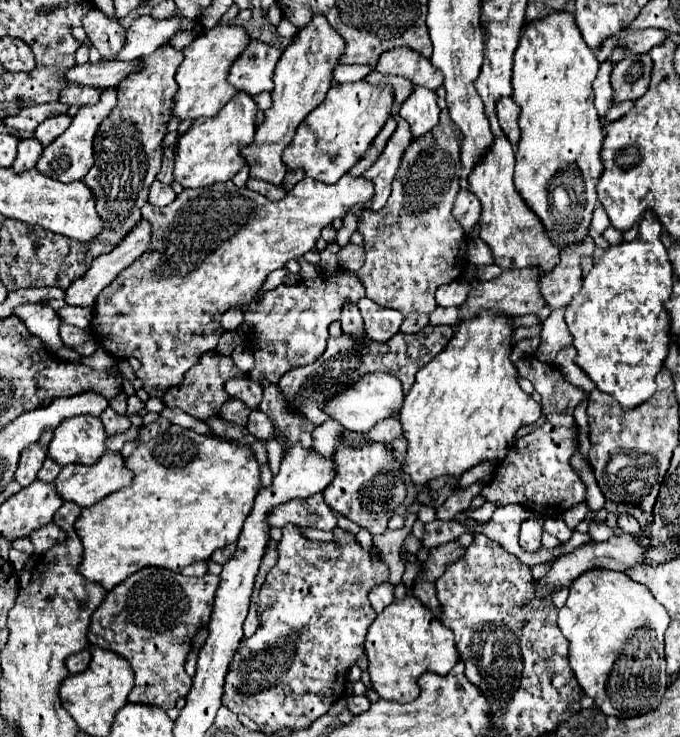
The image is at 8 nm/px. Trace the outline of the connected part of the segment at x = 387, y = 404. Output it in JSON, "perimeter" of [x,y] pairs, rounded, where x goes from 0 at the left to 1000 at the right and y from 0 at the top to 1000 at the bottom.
{"perimeter":[[[550,505],[550,507],[538,507],[532,510],[524,521],[518,521],[512,529],[494,535],[491,540],[485,540],[476,551],[476,559],[500,573],[509,583],[524,583],[524,586],[532,586],[538,589],[550,573],[556,570],[565,570],[565,567],[574,567],[574,562],[579,556],[588,556],[594,545],[594,532],[591,532],[591,521],[585,513],[579,510],[571,510],[571,507],[562,507],[562,505]]]}

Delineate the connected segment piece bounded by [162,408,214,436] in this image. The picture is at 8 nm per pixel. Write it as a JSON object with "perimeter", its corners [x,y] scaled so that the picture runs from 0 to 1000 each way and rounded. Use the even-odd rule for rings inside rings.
{"perimeter":[[[241,554],[238,564],[247,567],[247,570],[250,570],[253,575],[259,575],[259,578],[271,578],[271,581],[288,583],[291,589],[303,589],[303,592],[306,592],[306,589],[315,589],[312,581],[309,581],[303,573],[276,564],[276,562],[274,562],[271,556],[265,556],[265,554]]]}

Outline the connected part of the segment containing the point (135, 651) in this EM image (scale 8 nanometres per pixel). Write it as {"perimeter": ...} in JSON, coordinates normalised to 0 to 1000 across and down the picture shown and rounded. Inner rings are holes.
{"perimeter":[[[215,771],[215,776],[200,776],[185,787],[185,792],[174,792],[168,803],[156,806],[156,814],[132,839],[129,871],[135,877],[162,882],[179,893],[185,893],[197,909],[197,934],[188,942],[188,953],[194,955],[221,955],[250,963],[259,958],[262,947],[271,947],[279,939],[282,920],[271,909],[274,890],[279,885],[279,868],[291,858],[294,849],[303,849],[312,833],[315,806],[324,792],[324,782],[300,779],[294,784],[274,784],[262,776],[244,776],[241,771]]]}

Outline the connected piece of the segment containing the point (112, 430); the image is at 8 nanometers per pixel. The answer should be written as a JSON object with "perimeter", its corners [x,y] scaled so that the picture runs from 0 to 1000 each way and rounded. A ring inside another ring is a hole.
{"perimeter":[[[159,551],[159,554],[153,556],[147,563],[147,569],[150,575],[153,575],[156,592],[168,592],[169,589],[188,586],[188,581],[194,578],[194,573],[191,573],[191,567],[188,567],[185,562],[176,564],[163,551]]]}

